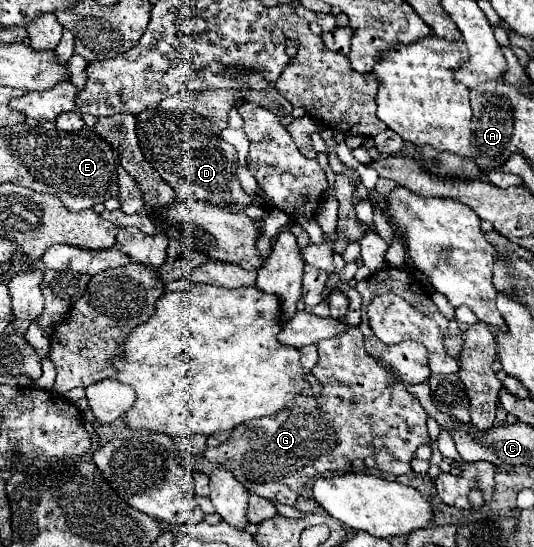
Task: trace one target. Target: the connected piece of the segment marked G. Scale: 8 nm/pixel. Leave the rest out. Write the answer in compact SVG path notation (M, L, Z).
M358 328L320 340L316 348L318 364L310 372L322 384L320 396L294 398L278 414L248 420L236 426L226 442L204 450L208 462L228 468L248 492L288 506L296 506L300 484L306 486L312 478L328 476L328 472L350 470L356 458L376 456L386 448L396 460L410 462L416 448L428 444L426 410L364 352Z

